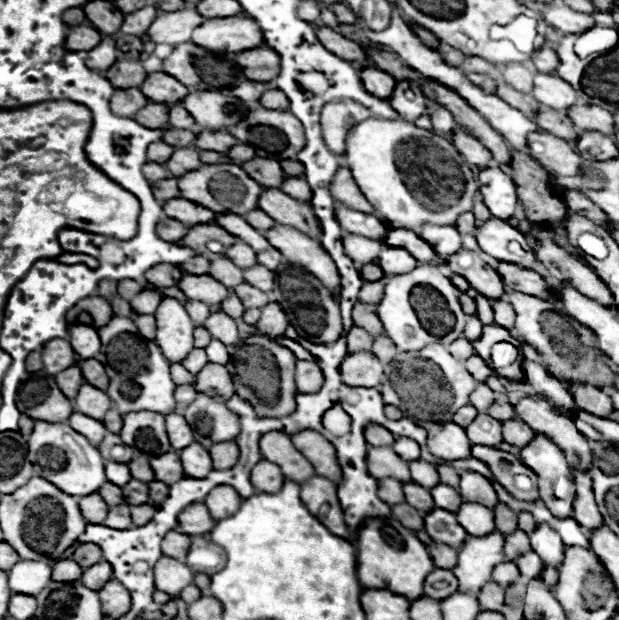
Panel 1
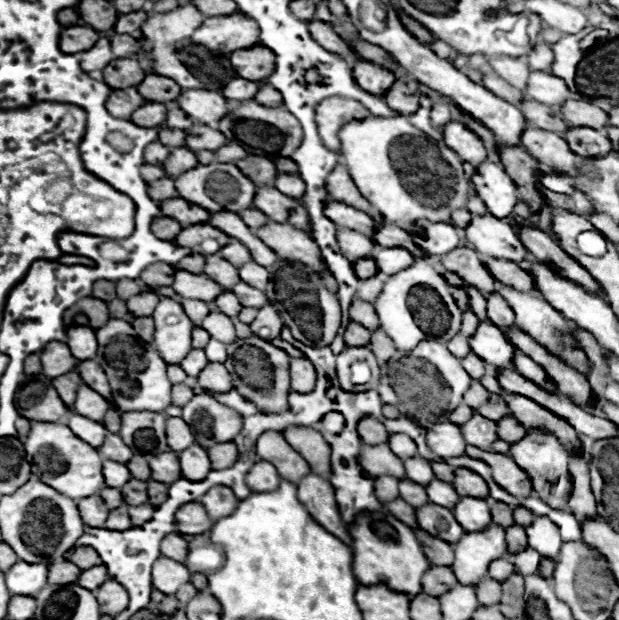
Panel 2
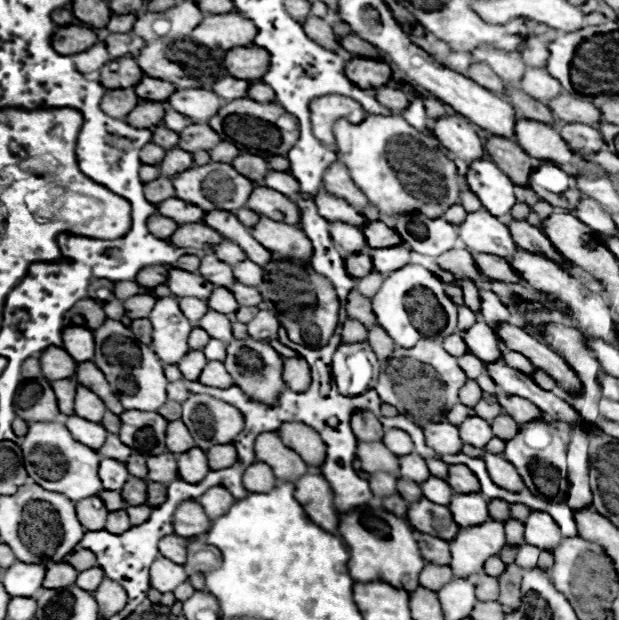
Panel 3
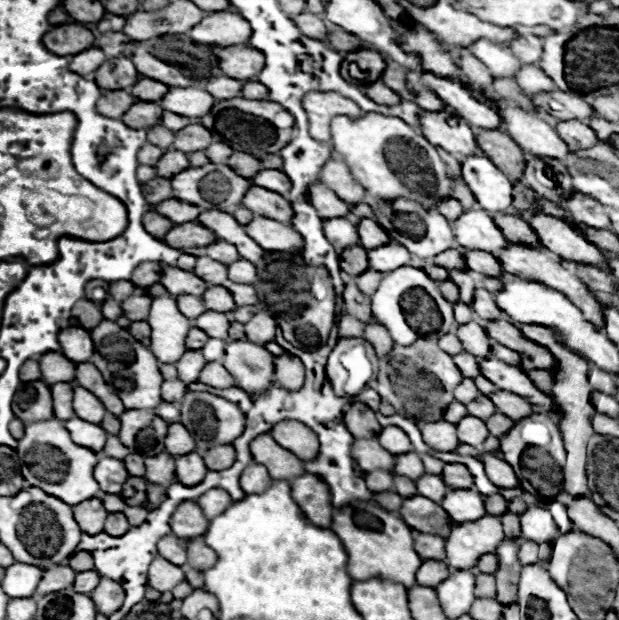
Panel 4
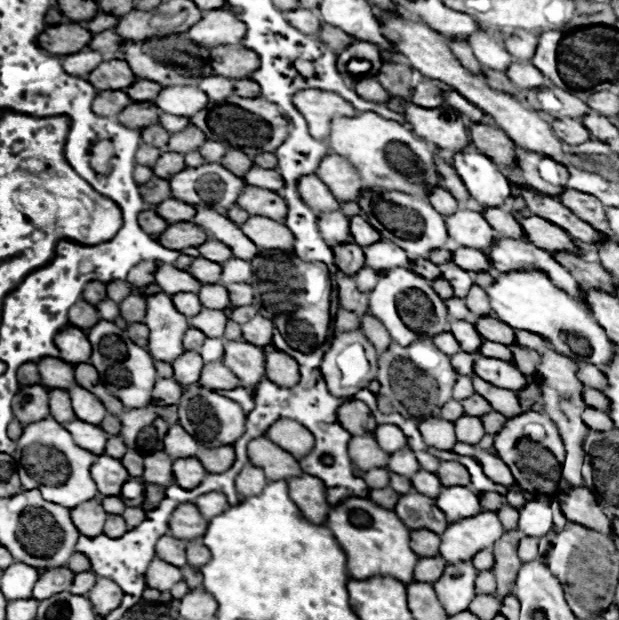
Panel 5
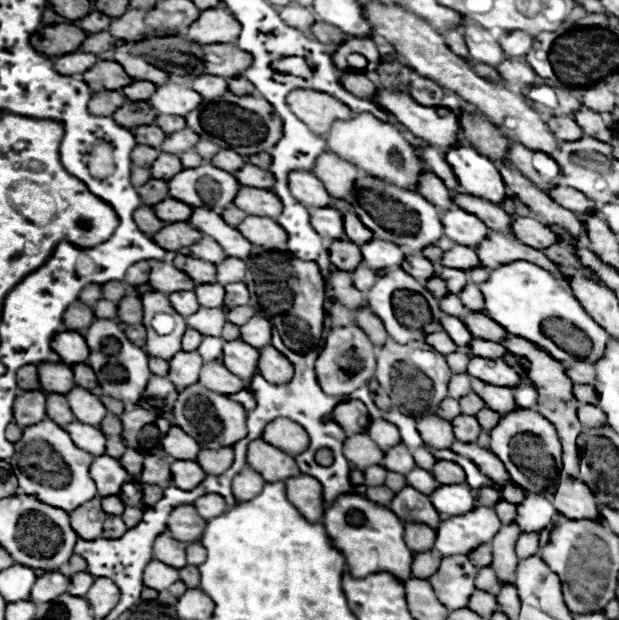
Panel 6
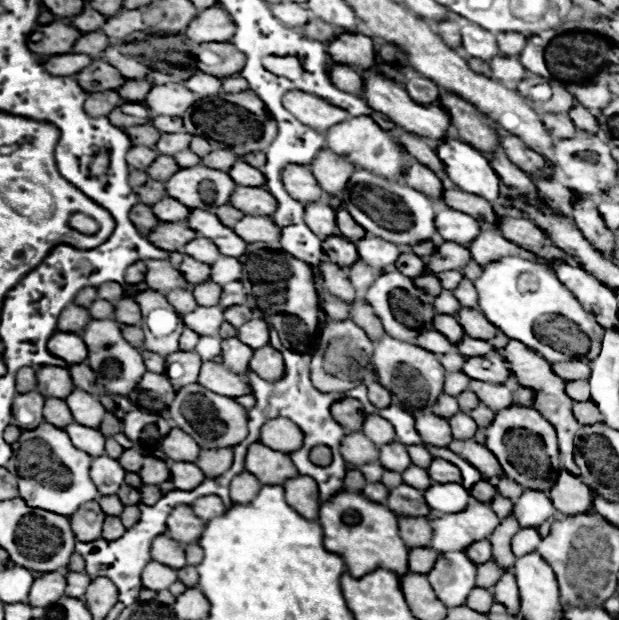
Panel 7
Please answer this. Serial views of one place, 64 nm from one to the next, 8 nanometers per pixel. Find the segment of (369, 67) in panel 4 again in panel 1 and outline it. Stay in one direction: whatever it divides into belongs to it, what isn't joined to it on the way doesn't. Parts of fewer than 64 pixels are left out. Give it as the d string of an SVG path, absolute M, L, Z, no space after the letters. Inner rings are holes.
M364 66L362 72L360 72L360 78L362 78L364 88L366 88L370 94L374 94L374 96L378 96L378 98L386 98L386 100L390 98L392 90L394 90L394 86L396 86L396 80L394 80L388 72L378 70L378 68L374 68L374 66Z

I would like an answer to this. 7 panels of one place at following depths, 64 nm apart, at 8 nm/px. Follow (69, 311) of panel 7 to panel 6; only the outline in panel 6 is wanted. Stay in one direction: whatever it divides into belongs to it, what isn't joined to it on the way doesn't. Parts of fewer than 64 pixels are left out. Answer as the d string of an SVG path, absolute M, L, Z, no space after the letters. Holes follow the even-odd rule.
M74 302L72 306L68 306L68 310L64 312L64 326L66 330L74 330L74 332L84 332L92 320L94 320L94 314L88 306L84 306L82 302Z

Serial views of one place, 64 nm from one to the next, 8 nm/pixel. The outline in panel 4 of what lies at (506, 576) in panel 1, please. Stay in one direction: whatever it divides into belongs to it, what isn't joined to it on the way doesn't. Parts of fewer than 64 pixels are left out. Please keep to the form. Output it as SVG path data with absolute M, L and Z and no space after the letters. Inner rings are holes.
M484 554L484 556L478 560L476 568L478 568L478 570L484 570L484 572L488 572L488 574L492 574L492 572L496 572L496 568L498 568L498 560L496 560L494 554Z

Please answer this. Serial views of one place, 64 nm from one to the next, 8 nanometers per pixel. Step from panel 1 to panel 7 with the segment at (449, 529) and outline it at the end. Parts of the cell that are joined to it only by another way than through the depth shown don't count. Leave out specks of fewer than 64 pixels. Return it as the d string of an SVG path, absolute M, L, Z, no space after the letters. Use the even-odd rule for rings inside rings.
M400 484L400 486L392 488L390 496L386 500L386 506L394 514L408 514L408 516L428 516L430 514L422 492L408 484Z

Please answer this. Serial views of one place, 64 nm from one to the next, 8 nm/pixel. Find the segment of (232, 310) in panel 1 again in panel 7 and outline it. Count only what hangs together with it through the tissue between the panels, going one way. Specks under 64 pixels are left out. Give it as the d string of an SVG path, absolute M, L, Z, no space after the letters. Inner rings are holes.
M202 282L192 288L192 294L196 296L198 306L216 306L220 300L222 288L216 286L214 282Z

